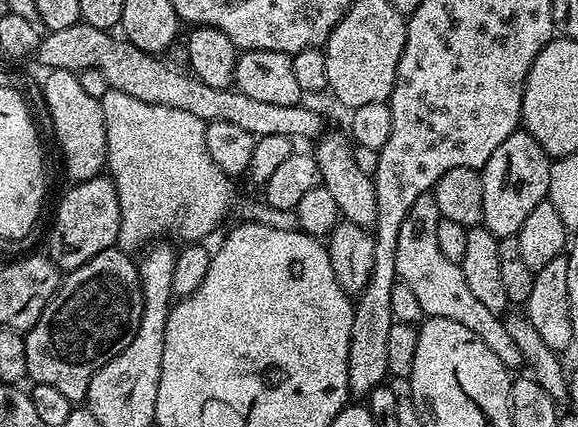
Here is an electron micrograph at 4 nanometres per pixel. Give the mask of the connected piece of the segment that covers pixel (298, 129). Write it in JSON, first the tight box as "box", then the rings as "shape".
{"box":[33,21,324,141],"shape":[[[81,21],[77,25],[69,25],[69,29],[47,31],[40,38],[39,47],[33,55],[34,58],[39,58],[43,69],[76,73],[85,69],[97,69],[97,73],[105,76],[107,86],[112,91],[129,93],[129,97],[158,107],[185,109],[185,113],[193,113],[193,117],[206,124],[229,121],[241,129],[246,129],[248,133],[253,133],[256,139],[286,135],[292,141],[315,141],[324,134],[322,117],[313,108],[303,107],[302,102],[293,105],[268,105],[254,97],[245,97],[245,93],[231,87],[213,89],[213,85],[205,85],[205,81],[196,79],[186,70],[177,71],[169,67],[159,55],[151,55],[137,49],[137,45],[127,42],[126,39],[114,39],[115,37],[112,32],[93,29],[93,25]]]}

